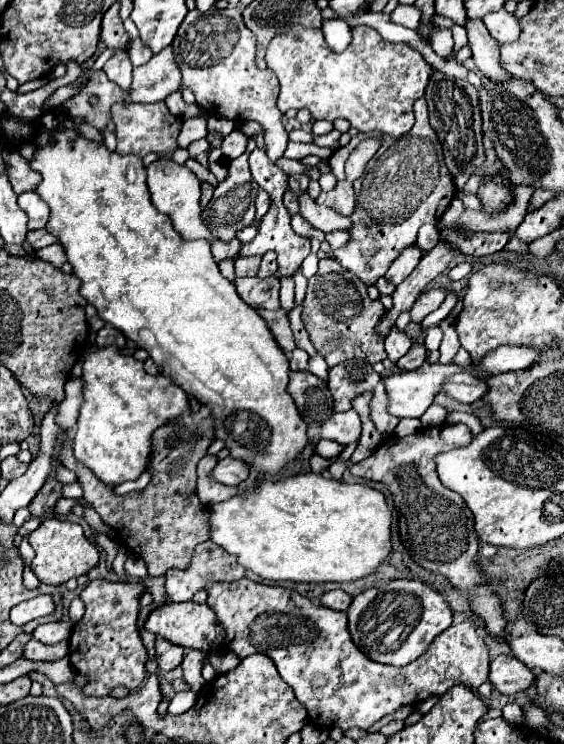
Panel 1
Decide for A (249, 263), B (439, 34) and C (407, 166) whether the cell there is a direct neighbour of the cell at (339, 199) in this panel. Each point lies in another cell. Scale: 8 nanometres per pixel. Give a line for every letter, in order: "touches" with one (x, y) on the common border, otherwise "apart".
A: apart
B: apart
C: touches (354, 198)

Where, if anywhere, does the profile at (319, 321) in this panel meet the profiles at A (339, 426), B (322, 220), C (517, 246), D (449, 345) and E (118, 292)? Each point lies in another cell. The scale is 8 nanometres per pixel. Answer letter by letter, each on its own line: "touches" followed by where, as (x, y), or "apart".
A: apart
B: apart
C: apart
D: apart
E: apart

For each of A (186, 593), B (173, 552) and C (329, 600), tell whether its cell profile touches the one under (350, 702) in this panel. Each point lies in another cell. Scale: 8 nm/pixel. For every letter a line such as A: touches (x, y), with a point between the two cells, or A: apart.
A: touches (224, 581)
B: apart
C: touches (332, 609)

